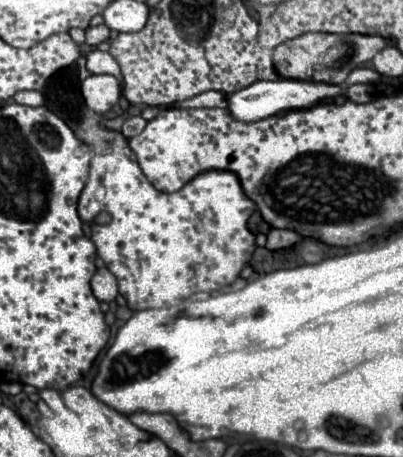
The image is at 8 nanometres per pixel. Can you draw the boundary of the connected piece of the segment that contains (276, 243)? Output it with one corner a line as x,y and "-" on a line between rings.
270,230
268,234
268,242
266,242
266,248
268,250
280,250
280,248
290,248
298,242
298,234
294,230

